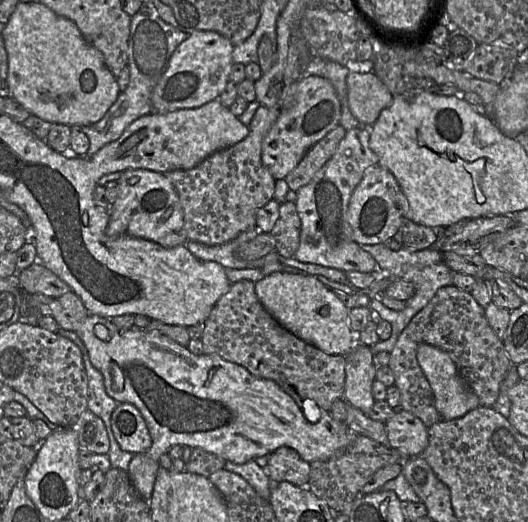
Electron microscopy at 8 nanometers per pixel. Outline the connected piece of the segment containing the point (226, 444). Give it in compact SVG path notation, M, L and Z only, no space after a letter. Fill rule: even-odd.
M89 314L84 320L80 328L76 331L77 336L82 341L85 350L88 354L91 364L102 373L104 378L104 384L107 393L118 403L128 403L135 406L142 416L144 417L147 427L149 429L152 445L144 453L135 454L135 456L130 461L127 473L130 477L131 483L134 486L137 493L146 501L149 501L154 485L157 479L158 470L161 467L160 457L163 454L167 454L169 449L174 445L187 445L192 448L202 448L208 452L211 452L227 462L234 464L243 464L260 456L269 455L273 451L281 447L287 447L295 450L305 461L311 463L314 461L324 461L327 460L338 452L345 450L354 440L360 435L352 431L346 422L341 422L335 420L330 413L322 411L321 419L316 423L310 423L304 415L303 409L297 404L297 402L287 393L285 393L282 388L277 385L274 381L267 380L264 378L257 377L251 374L245 367L238 365L236 363L226 361L217 354L193 354L186 347L181 346L170 338L159 334L150 333L143 331L138 328L133 328L130 330L122 330L115 326L111 319L101 317L94 314Z

